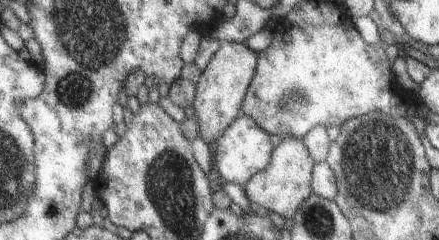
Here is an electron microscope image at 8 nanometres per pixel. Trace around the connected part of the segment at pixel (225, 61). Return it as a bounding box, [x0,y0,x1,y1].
[194,42,261,147]

